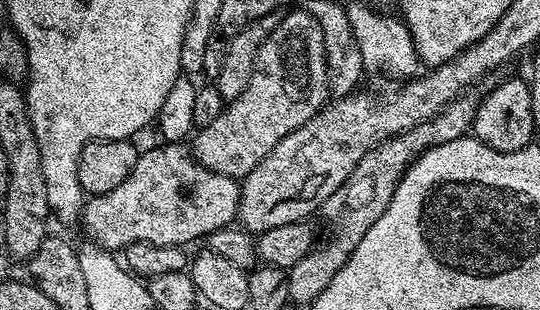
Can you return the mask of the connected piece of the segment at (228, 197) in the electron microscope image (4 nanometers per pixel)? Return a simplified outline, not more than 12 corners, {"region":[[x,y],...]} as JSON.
{"region":[[182,143],[143,148],[85,202],[101,249],[185,246],[235,224],[241,184]]}

